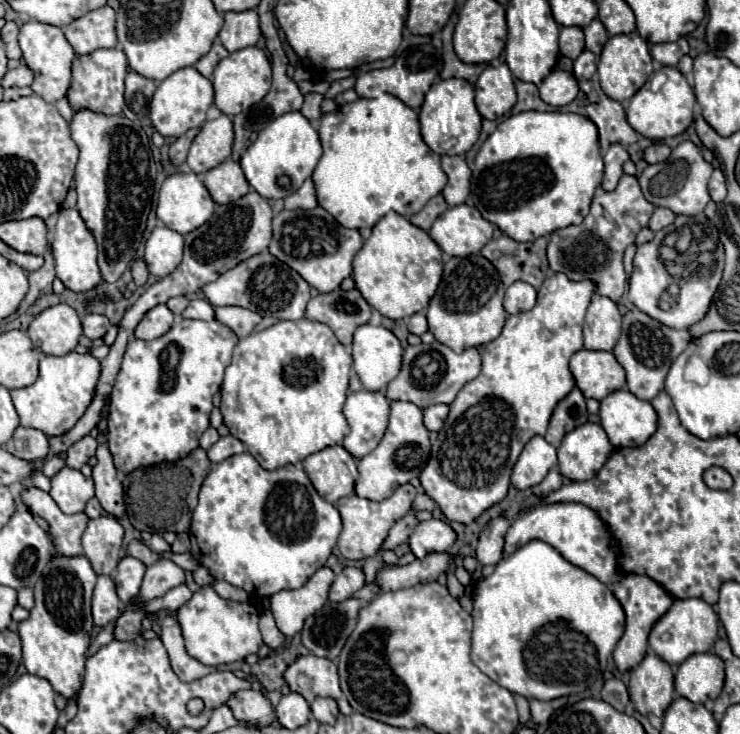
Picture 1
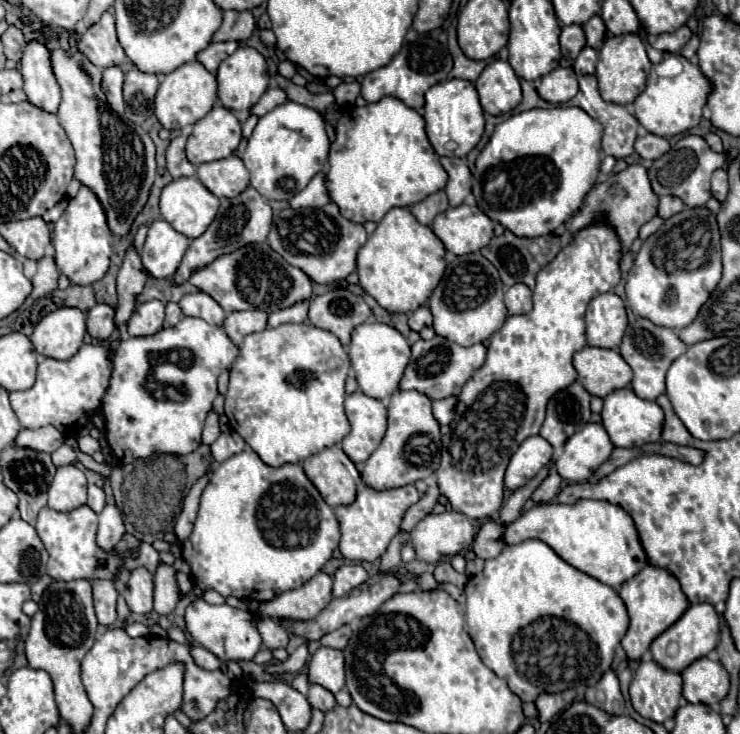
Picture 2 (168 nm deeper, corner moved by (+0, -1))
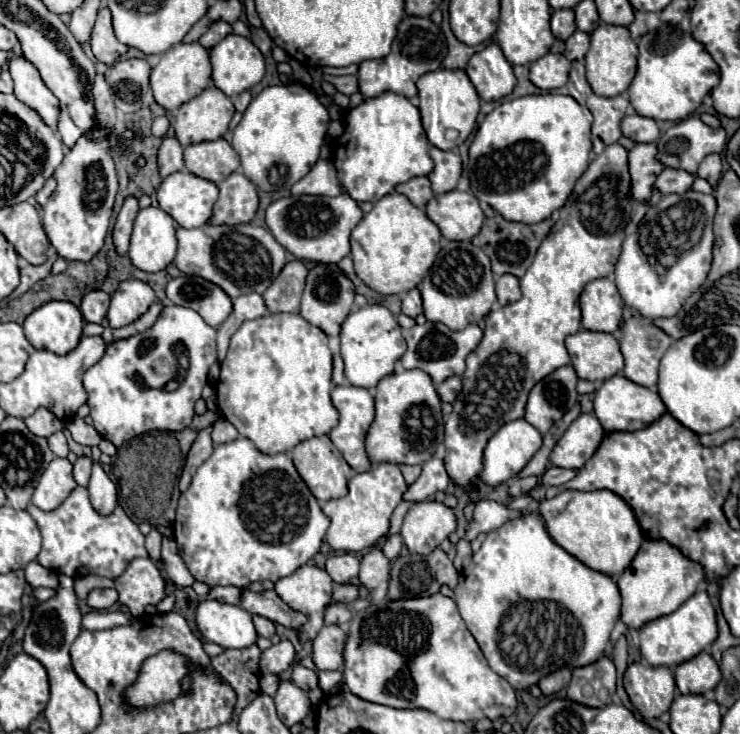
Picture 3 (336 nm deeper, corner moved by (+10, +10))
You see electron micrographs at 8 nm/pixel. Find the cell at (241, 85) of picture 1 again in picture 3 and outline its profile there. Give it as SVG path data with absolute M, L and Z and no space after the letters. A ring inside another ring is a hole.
M229 34L209 54L213 64L213 82L227 96L249 90L259 84L265 74L263 54L245 36Z

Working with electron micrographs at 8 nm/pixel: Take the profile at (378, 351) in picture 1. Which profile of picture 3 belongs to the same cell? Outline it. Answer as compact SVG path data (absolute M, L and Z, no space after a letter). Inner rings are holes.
M381 304L353 310L341 326L341 358L345 362L345 378L351 386L361 386L367 390L375 388L383 376L393 374L395 362L403 356L405 350L407 344L401 336L397 320Z

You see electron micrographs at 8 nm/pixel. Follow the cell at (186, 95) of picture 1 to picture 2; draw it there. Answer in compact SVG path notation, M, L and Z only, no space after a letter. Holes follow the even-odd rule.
M191 61L165 75L165 79L159 85L159 91L155 95L155 115L165 129L175 131L175 129L183 129L187 125L197 123L199 119L203 119L213 109L215 101L217 101L215 75L211 75L201 63Z

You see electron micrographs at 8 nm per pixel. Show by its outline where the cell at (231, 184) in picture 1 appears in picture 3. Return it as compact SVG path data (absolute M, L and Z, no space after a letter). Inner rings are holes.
M217 138L211 142L199 142L185 148L185 166L191 174L221 182L225 176L235 172L239 168L239 156L231 148L231 144L225 138Z

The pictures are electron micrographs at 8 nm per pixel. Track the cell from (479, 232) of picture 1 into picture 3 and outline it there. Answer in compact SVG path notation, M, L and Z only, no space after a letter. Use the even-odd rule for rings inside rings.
M451 190L437 194L427 202L427 216L439 226L447 240L473 238L485 220L479 200L469 192Z

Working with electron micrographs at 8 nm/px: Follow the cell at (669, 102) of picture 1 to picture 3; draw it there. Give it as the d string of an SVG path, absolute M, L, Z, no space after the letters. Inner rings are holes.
M661 24L657 32L645 34L641 38L639 68L637 68L635 78L633 78L627 92L629 92L629 100L631 100L637 114L647 116L647 118L653 116L655 120L683 120L701 106L703 98L719 84L719 78L721 78L721 74L719 74L717 62L711 58L711 54L705 50L705 46L699 40L695 40L687 32L681 32L679 26Z

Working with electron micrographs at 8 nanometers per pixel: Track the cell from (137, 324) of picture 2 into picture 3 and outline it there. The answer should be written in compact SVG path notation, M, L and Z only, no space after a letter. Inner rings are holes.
M125 280L119 284L115 294L111 296L111 306L107 312L107 320L111 328L123 328L125 324L135 322L139 316L147 312L147 308L155 302L155 292L149 284L141 280Z

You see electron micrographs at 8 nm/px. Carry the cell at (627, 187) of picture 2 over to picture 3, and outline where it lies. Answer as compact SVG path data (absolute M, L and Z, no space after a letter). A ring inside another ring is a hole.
M637 144L629 152L629 172L633 180L633 198L635 200L645 200L651 196L653 184L657 176L663 170L663 164L655 158L657 156L657 144Z

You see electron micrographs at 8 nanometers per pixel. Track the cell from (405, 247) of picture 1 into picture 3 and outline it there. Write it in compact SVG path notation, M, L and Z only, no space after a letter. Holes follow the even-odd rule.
M391 192L383 196L351 232L351 256L357 276L379 294L405 294L429 272L441 250L441 232L429 216L413 206L407 196Z

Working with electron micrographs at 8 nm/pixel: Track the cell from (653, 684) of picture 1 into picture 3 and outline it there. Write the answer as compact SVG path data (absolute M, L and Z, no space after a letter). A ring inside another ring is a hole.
M635 662L625 672L625 690L643 718L659 718L675 698L673 670L667 666L653 668L645 662Z

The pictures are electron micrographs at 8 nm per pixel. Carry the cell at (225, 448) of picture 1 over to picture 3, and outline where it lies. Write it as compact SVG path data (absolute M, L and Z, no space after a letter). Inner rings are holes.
M221 418L221 420L215 422L215 426L213 426L213 444L215 446L231 442L231 440L237 440L237 438L239 438L239 432L229 420Z

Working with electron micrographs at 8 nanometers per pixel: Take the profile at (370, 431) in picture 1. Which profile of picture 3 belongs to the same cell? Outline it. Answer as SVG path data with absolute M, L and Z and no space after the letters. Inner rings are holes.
M335 386L331 390L331 402L339 412L339 424L329 432L331 442L355 472L367 472L371 468L371 460L365 450L365 434L375 418L375 404L371 392L355 386Z

